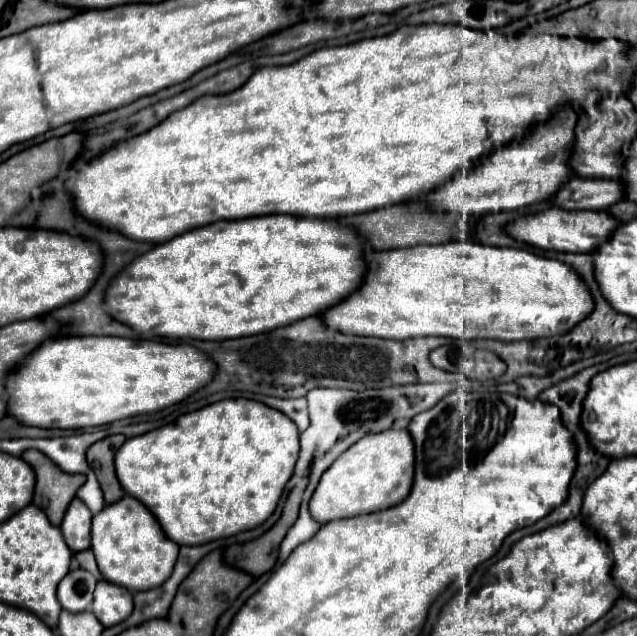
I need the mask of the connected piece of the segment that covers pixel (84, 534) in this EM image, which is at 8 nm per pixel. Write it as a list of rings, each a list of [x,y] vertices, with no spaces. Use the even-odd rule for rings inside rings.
[[[75,497],[61,523],[61,531],[73,553],[79,553],[91,547],[91,517],[93,515],[87,509],[87,505]]]

